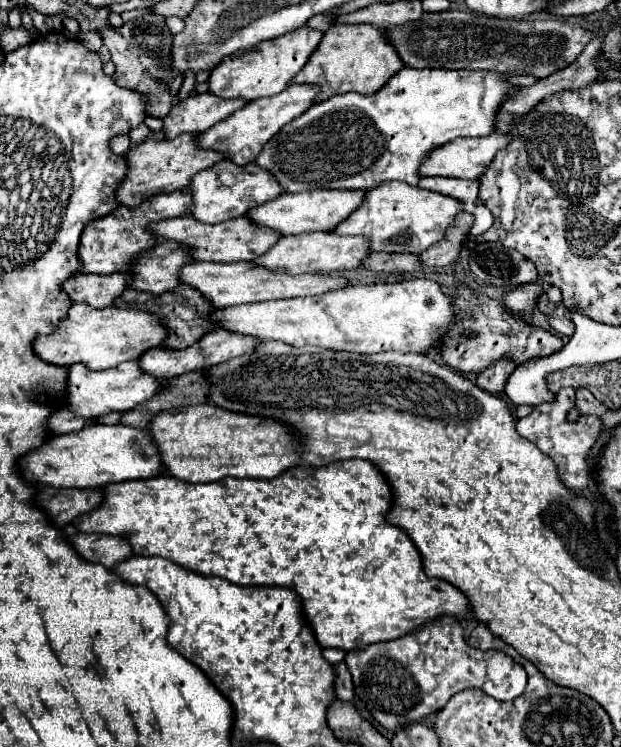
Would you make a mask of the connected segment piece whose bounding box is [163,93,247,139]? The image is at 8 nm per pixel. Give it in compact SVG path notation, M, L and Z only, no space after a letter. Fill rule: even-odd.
M199 93L177 103L163 119L165 137L173 139L181 133L203 133L215 123L247 105L245 99L221 99L213 93Z

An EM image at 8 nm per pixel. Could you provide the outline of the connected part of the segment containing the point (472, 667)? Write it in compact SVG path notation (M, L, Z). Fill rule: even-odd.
M443 617L395 641L349 651L345 663L353 675L357 697L387 731L397 731L437 713L449 697L469 687L479 687L499 701L511 701L527 685L525 669L507 653L469 647L459 621L453 617Z

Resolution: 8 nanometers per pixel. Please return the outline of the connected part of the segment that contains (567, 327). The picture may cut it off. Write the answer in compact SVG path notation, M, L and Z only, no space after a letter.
M549 317L549 325L561 335L571 335L573 333L573 321L567 319L567 317Z

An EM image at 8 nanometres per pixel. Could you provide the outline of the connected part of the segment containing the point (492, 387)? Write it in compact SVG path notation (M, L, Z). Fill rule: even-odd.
M503 359L503 361L495 363L491 369L485 369L483 373L479 373L477 375L477 385L483 391L489 391L493 395L503 395L505 383L507 383L509 375L513 373L513 369L515 369L515 363Z

